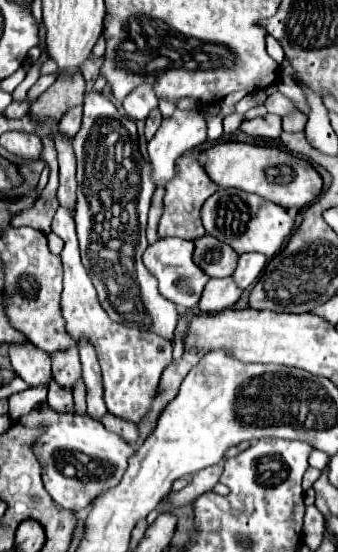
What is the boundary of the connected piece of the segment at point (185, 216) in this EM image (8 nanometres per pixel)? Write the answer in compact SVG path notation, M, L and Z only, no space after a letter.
M183 154L177 164L175 164L175 176L167 182L165 186L165 196L163 196L163 216L159 220L159 238L167 236L179 236L183 240L193 240L205 234L201 222L199 222L199 206L217 190L217 186L207 178L203 166L193 160L189 154Z

